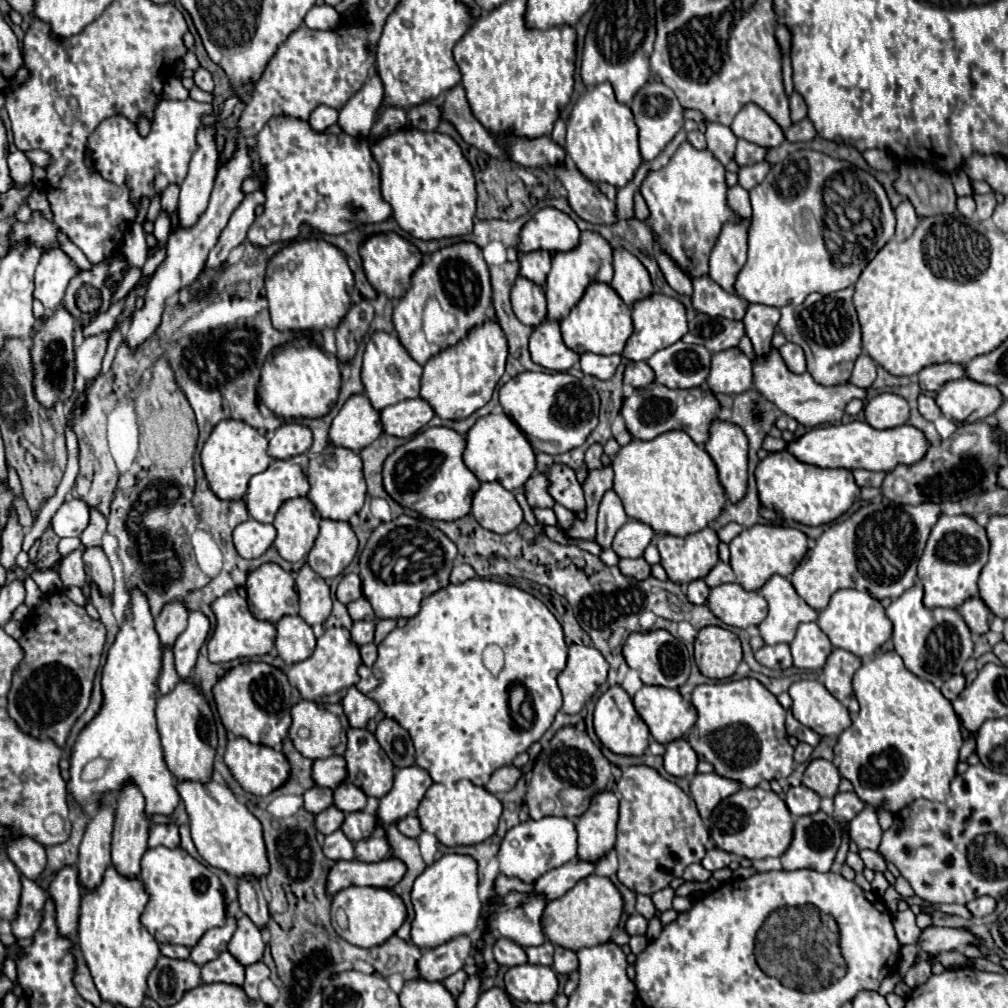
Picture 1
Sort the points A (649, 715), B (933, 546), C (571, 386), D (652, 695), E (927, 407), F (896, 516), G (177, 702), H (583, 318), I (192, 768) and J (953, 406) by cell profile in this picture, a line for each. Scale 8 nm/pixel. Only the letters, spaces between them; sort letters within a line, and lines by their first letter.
A D
B
C
E
F
G I
H
J

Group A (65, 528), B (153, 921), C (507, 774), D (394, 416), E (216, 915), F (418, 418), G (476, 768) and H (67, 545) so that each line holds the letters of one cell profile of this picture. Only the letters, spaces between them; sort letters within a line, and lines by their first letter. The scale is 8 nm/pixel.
A
B E
C
D F
G
H

